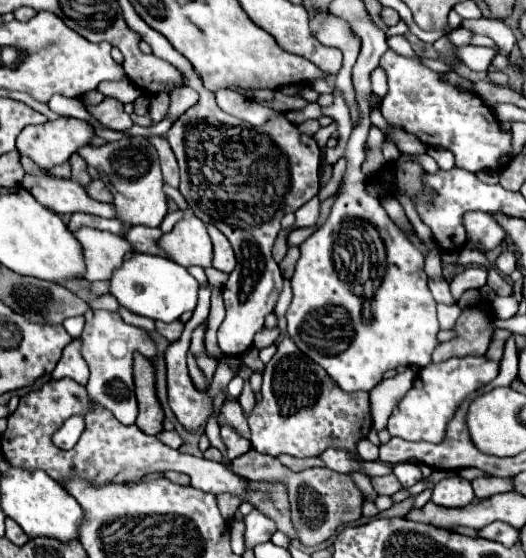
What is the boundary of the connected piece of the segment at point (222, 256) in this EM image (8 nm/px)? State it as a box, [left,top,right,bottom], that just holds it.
[207,225,235,273]

